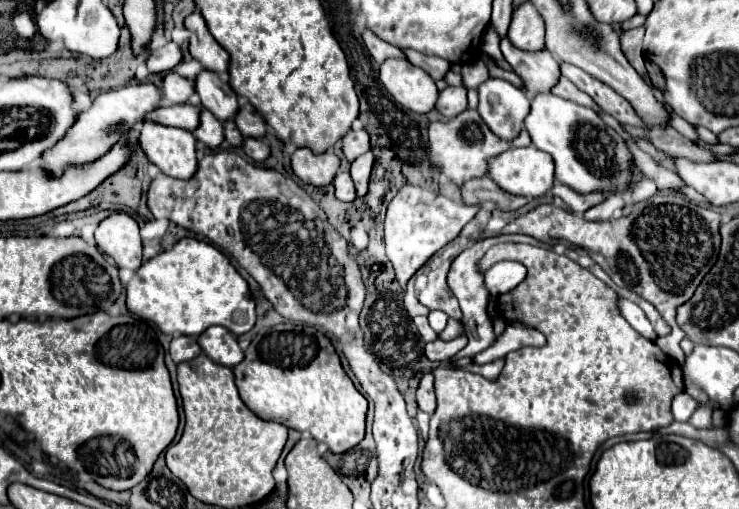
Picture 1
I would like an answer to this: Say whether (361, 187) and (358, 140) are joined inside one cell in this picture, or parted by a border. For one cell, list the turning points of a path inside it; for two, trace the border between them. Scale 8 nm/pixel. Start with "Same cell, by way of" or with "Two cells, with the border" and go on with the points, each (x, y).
Two cells, with the border (349, 165), (352, 164), (352, 161), (355, 161), (358, 157), (361, 157), (364, 153), (368, 153), (368, 151), (371, 150)

